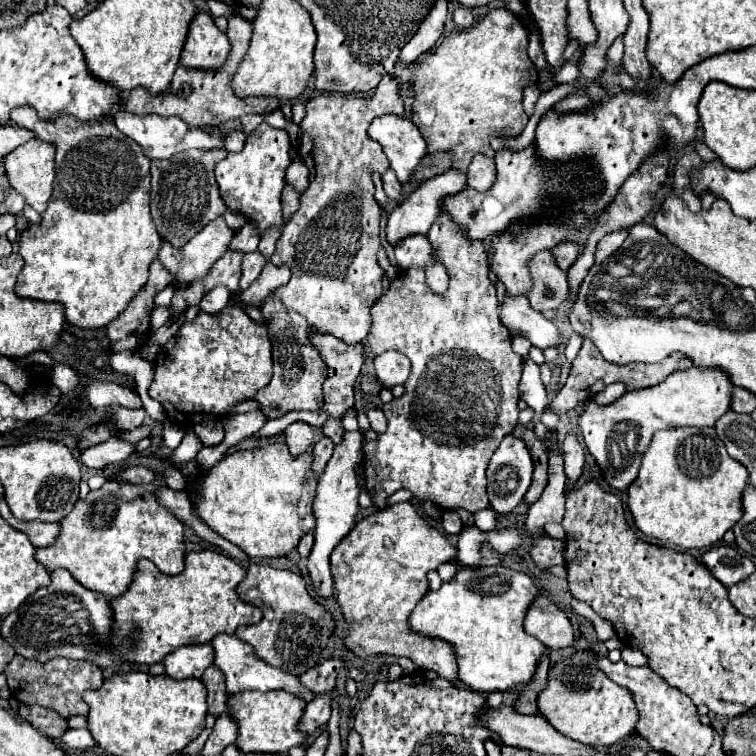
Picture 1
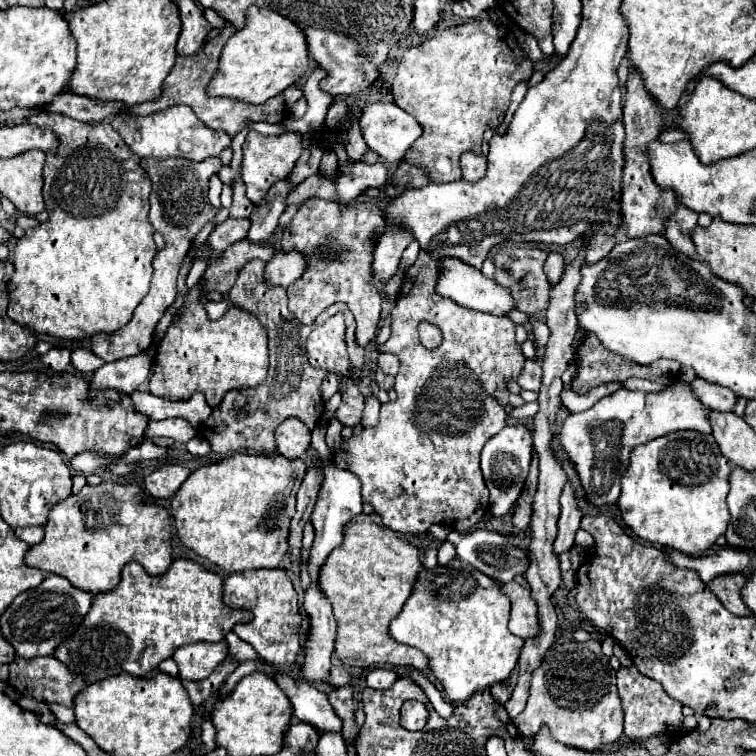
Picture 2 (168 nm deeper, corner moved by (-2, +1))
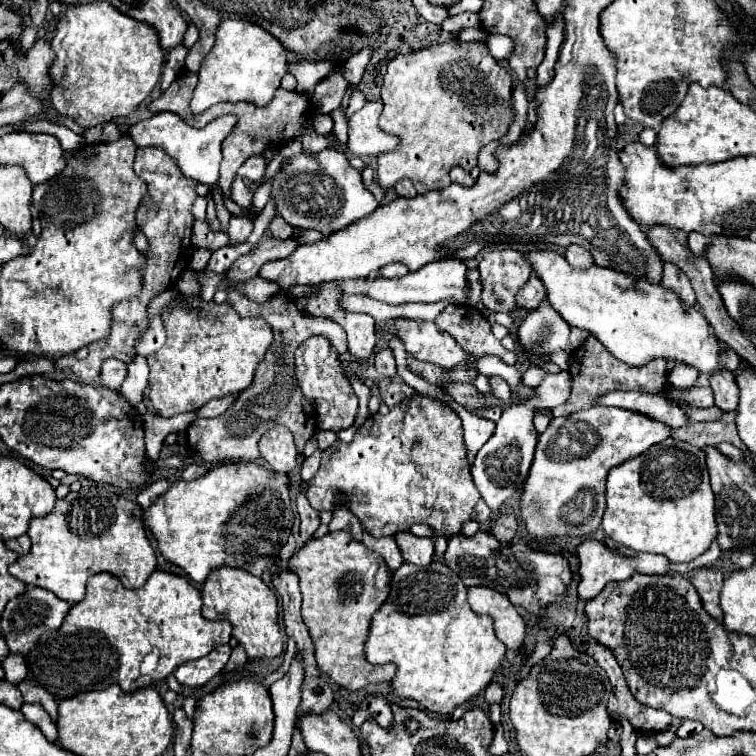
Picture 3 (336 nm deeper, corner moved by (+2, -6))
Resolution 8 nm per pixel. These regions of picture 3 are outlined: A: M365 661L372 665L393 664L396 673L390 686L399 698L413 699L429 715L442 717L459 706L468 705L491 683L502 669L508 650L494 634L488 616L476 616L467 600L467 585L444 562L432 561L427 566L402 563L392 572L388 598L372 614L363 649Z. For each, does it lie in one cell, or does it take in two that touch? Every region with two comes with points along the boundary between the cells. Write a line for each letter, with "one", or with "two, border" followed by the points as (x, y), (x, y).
A: one

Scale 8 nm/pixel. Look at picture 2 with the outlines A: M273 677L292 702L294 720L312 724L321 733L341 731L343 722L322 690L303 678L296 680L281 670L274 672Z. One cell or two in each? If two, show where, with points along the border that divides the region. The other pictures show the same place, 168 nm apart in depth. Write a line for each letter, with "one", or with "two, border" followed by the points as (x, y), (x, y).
A: one

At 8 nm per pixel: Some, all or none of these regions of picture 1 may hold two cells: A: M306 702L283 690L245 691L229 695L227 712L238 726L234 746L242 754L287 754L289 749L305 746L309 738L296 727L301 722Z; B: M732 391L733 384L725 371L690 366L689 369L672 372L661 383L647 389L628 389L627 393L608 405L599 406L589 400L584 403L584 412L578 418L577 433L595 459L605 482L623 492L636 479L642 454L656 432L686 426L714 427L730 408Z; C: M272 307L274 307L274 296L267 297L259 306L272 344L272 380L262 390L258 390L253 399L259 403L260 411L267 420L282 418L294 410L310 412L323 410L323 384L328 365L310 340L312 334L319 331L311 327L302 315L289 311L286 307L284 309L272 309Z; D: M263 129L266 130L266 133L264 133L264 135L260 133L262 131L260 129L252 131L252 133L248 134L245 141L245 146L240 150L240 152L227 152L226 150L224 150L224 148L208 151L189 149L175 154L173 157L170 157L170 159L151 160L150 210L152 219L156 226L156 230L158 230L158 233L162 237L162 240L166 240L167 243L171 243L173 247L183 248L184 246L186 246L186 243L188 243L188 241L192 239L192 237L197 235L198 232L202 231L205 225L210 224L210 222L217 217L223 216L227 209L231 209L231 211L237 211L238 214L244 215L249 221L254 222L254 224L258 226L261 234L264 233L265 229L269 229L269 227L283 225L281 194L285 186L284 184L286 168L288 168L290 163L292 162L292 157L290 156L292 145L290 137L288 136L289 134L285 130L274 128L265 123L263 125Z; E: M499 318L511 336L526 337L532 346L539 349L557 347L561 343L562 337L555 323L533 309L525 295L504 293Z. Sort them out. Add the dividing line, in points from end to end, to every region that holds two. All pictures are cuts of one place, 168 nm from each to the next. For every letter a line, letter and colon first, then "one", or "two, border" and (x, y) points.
A: one
B: one
C: one
D: two, border (227, 152), (214, 168), (214, 178), (218, 185), (219, 196), (227, 208)
E: one

